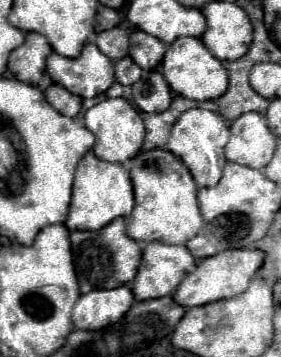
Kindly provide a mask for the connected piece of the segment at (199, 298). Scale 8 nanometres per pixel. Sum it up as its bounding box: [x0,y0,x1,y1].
[175,249,265,307]

